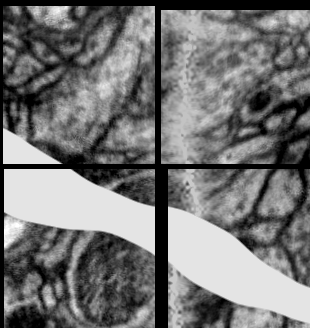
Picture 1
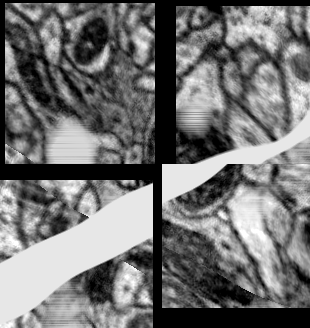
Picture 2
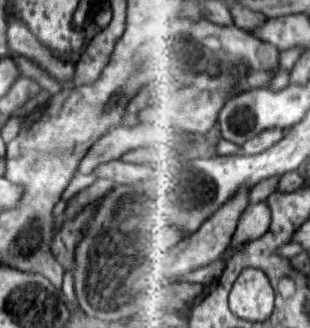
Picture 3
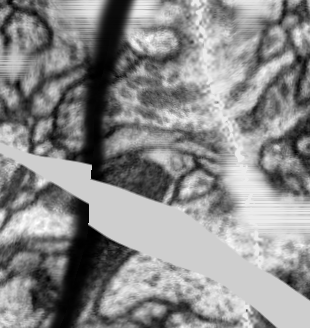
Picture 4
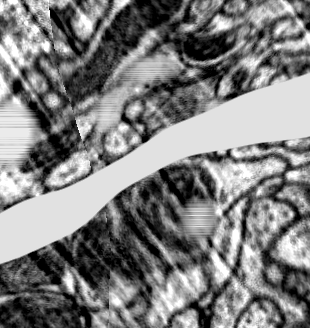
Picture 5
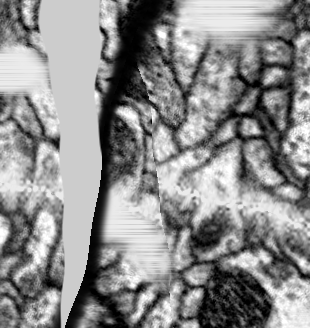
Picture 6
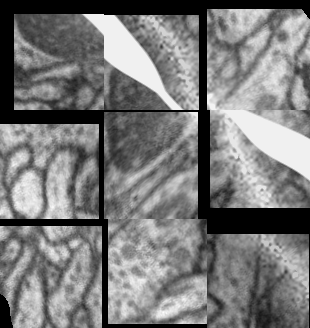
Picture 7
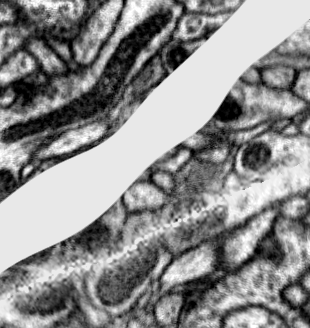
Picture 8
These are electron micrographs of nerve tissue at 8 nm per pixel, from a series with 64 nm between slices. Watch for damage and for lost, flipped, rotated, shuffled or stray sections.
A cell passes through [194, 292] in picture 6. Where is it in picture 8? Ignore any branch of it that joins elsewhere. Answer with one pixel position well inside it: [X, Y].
[276, 77]

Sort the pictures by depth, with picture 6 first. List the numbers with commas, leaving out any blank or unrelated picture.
6, 2, 5, 8, 3, 1, 7, 4

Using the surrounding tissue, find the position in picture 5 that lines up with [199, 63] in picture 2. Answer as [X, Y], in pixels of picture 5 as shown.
[250, 164]

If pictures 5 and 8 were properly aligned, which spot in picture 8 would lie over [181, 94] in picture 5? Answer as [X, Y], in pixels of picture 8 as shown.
[201, 159]

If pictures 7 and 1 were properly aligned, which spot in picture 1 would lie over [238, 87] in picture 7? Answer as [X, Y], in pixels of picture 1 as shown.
[41, 235]

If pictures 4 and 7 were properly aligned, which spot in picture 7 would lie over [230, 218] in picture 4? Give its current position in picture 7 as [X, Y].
[45, 168]

